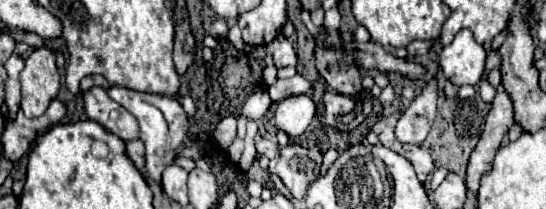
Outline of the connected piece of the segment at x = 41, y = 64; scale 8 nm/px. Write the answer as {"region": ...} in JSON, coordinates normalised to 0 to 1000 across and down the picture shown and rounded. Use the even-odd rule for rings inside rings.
{"region":[[[71,225],[57,244],[38,340],[38,522],[49,560],[71,560],[108,435],[108,340],[97,234]]]}

